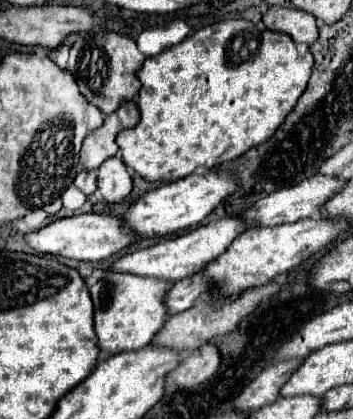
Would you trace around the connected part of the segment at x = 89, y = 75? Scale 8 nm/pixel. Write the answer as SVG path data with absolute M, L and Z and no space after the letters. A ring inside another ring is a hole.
M85 32L71 46L67 70L75 76L75 82L81 90L81 94L87 98L87 102L97 106L103 114L111 114L117 110L117 106L123 100L133 100L137 96L137 92L141 88L137 72L143 66L145 58L147 56L143 52L139 52L135 40L127 34Z

